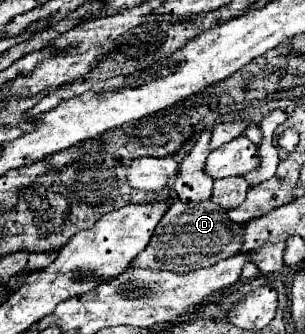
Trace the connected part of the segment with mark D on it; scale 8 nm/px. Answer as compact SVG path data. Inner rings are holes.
M177 199L159 221L159 227L155 229L155 235L147 245L147 249L131 265L167 269L175 273L205 269L221 259L237 255L241 249L241 233L243 233L243 225L231 223L227 211L223 211L215 203L203 201L189 205Z

